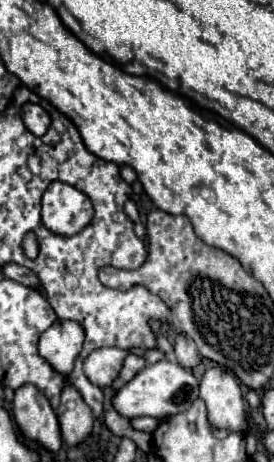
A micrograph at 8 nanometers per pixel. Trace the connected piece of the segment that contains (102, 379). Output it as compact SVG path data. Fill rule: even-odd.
M99 348L85 358L85 376L95 386L111 386L123 366L125 356L127 352L121 348Z

